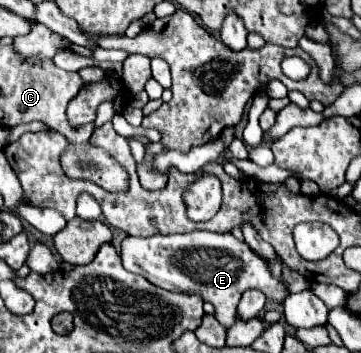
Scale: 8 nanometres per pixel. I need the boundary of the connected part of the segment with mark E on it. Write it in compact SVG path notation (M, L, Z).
M183 233L183 235L153 235L153 237L125 237L121 243L121 259L123 267L131 273L143 275L153 285L173 291L173 293L189 293L199 295L203 301L209 301L215 307L215 319L223 327L231 327L237 321L237 303L247 289L259 289L271 303L283 303L287 295L287 287L279 281L267 259L257 255L245 241L235 239L231 233L215 235L215 233Z

